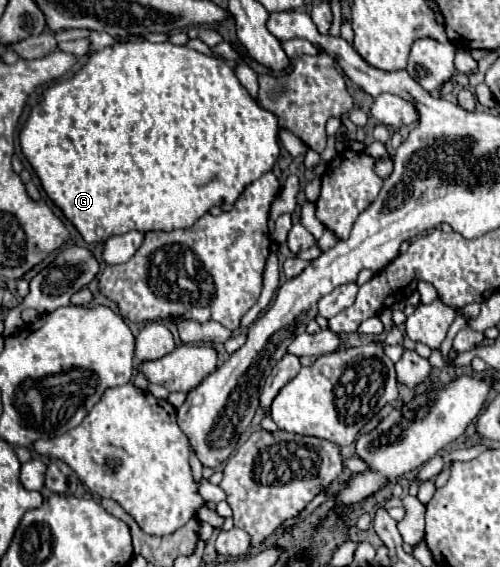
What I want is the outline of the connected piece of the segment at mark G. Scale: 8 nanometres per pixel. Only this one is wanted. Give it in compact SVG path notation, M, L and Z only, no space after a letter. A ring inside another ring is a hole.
M117 43L113 47L105 47L103 51L91 55L83 67L79 67L73 75L55 81L51 87L43 91L43 99L31 109L21 133L19 145L33 171L37 173L41 187L47 197L63 211L63 215L75 225L81 237L87 243L103 243L109 237L129 233L133 229L141 233L149 231L173 231L191 227L203 213L207 213L215 205L235 203L243 193L247 183L259 179L259 175L271 171L279 157L279 141L277 141L277 119L269 111L265 111L253 97L249 97L247 89L237 81L231 65L221 57L207 57L191 47L179 47L173 43Z

